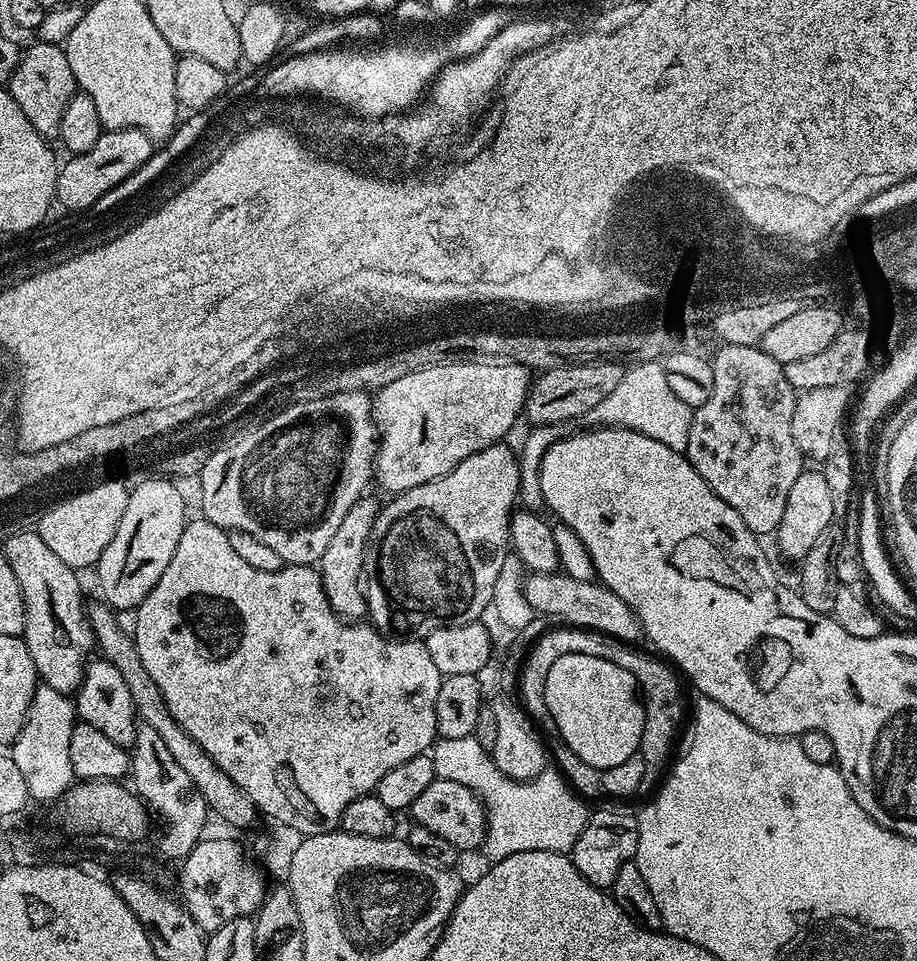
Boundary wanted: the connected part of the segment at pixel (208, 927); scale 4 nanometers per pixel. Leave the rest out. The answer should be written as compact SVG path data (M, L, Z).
M224 836L218 837L217 840L208 839L201 838L194 846L194 850L190 850L190 854L184 857L179 865L179 868L181 868L180 893L178 893L180 903L184 905L184 909L188 911L190 918L205 934L211 934L214 930L218 930L218 926L230 922L230 918L252 916L260 909L266 895L266 887L264 888L264 880L266 881L265 869L257 861L256 865L244 853L244 848L238 841L227 840Z

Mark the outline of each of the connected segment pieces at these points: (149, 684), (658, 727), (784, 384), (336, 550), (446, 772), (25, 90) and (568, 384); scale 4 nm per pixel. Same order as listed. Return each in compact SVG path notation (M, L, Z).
M103 602L97 604L89 603L86 608L88 614L88 624L92 627L92 639L99 655L105 660L109 660L118 669L118 674L126 678L126 686L130 686L130 698L136 707L136 715L139 719L158 730L162 737L162 742L168 745L170 754L173 754L175 762L181 766L182 770L189 775L192 785L202 794L209 811L224 822L236 827L246 828L253 824L258 818L256 807L252 799L240 787L230 779L225 771L222 771L213 759L210 758L201 746L186 734L178 722L174 721L173 715L166 706L166 698L162 698L162 690L154 686L154 680L142 666L142 658L138 658L136 641L133 633L128 632L120 625L117 609L110 607Z
M586 628L586 644L582 646L582 654L608 652L606 662L614 662L618 666L622 666L637 682L638 691L644 702L644 733L638 755L646 762L645 785L651 786L652 783L655 785L657 783L656 775L660 771L663 773L669 763L668 751L672 748L672 740L676 740L678 736L678 733L672 729L672 720L676 720L676 704L672 704L672 696L676 696L676 683L681 680L681 677L663 659L657 658L655 655L647 656L646 653L639 652L636 646L625 641L612 644L612 639L604 640L607 635L604 632L592 636L594 631L592 628Z
M724 344L717 350L716 356L711 357L711 361L714 370L714 390L710 394L710 398L706 398L706 402L695 405L690 422L690 442L686 455L697 474L708 483L710 490L714 490L714 494L718 498L722 498L722 502L726 502L726 506L738 510L738 518L742 518L742 522L746 522L746 526L757 538L765 538L764 536L768 535L771 537L777 531L779 523L782 522L786 500L790 490L793 489L794 482L797 481L800 472L806 468L806 457L800 451L798 442L794 442L794 430L792 429L794 426L794 408L798 395L797 389L793 388L791 382L786 378L784 365L779 364L770 354L766 354L763 347L760 346L751 348L750 346Z
M361 498L342 518L337 533L333 538L330 538L330 545L318 562L320 581L323 582L323 589L326 590L327 600L337 615L348 622L359 621L366 614L362 587L364 551L368 548L368 539L372 533L378 511L378 504L368 499Z
M475 734L466 738L437 739L430 755L439 779L462 782L462 786L479 796L485 809L494 813L496 860L505 860L507 856L522 854L526 850L571 853L574 842L578 842L586 826L590 808L584 805L587 803L559 771L545 770L533 780L510 778L502 774L492 761L491 751L478 742Z
M32 42L23 49L20 64L16 73L8 81L7 90L22 106L22 114L30 118L30 126L38 130L46 138L56 138L60 135L62 126L62 114L66 111L66 102L75 96L78 89L76 79L70 70L70 62L66 62L66 54L59 44L43 44Z
M614 360L564 362L556 367L560 368L552 368L531 381L522 413L523 419L529 420L529 425L557 426L579 416L587 417L588 412L594 410L594 406L598 406L598 402L602 402L602 398L610 394L618 382L622 382L625 370L623 363Z

